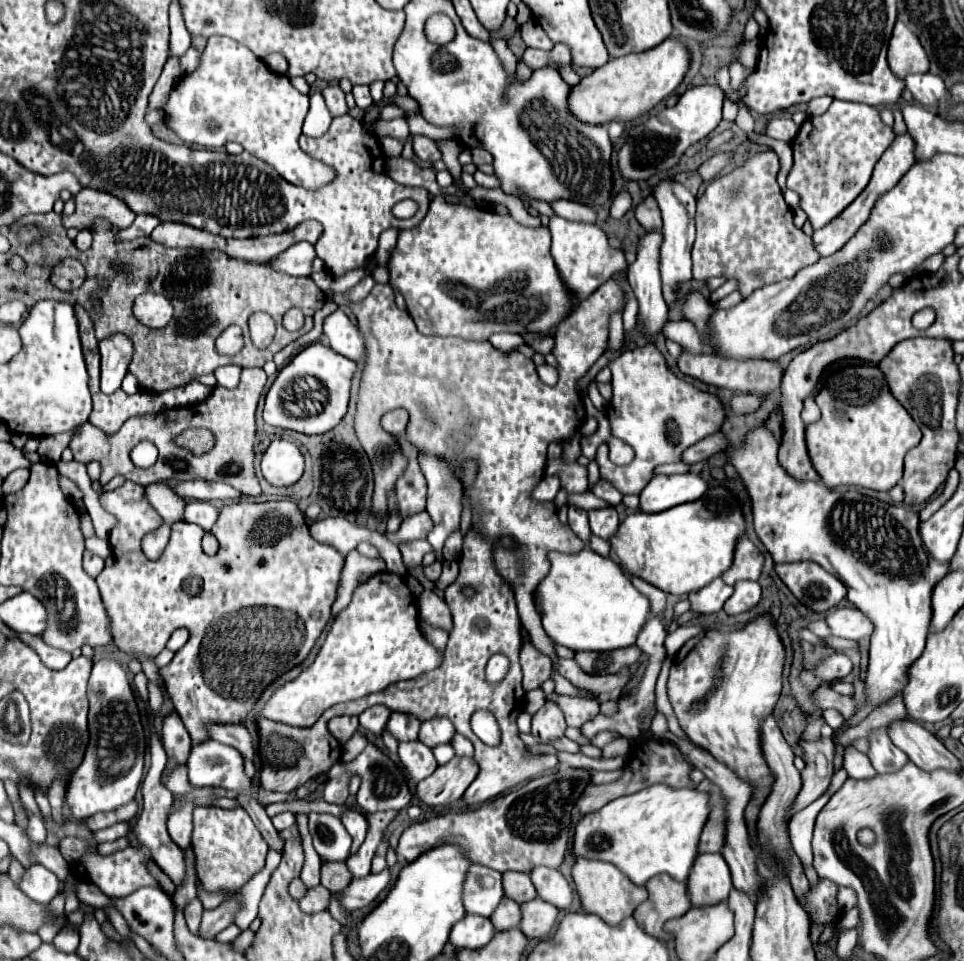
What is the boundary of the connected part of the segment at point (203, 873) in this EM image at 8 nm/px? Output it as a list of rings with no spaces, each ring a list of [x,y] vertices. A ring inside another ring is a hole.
[[[197,808],[191,848],[195,854],[197,876],[207,892],[237,892],[243,888],[263,866],[267,856],[267,842],[251,822],[243,808]]]

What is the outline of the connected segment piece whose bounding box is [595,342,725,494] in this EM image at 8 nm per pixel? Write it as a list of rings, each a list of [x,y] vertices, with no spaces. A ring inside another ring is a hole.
[[[651,342],[621,352],[611,360],[609,368],[613,374],[613,398],[607,406],[611,436],[627,442],[635,450],[635,458],[627,466],[615,466],[607,456],[607,444],[603,442],[597,448],[595,462],[599,464],[601,478],[609,480],[621,494],[639,494],[657,466],[679,462],[685,448],[721,428],[725,406],[715,394],[697,390],[693,384],[675,376],[667,366],[665,356]]]

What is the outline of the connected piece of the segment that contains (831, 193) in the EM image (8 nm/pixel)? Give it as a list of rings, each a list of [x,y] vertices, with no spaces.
[[[833,100],[825,114],[801,124],[799,134],[791,142],[795,162],[787,176],[787,188],[799,194],[799,206],[815,230],[831,222],[865,190],[873,166],[893,138],[893,128],[881,122],[877,108],[843,100]]]

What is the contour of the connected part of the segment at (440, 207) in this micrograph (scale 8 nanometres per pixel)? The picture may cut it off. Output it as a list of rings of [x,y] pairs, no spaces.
[[[435,198],[419,226],[399,232],[397,246],[389,260],[389,284],[403,294],[405,304],[423,334],[459,336],[481,342],[495,332],[547,332],[553,330],[573,306],[573,298],[569,298],[565,284],[561,284],[561,278],[557,276],[549,248],[551,234],[543,226],[525,228],[511,216],[499,216],[493,210]]]

